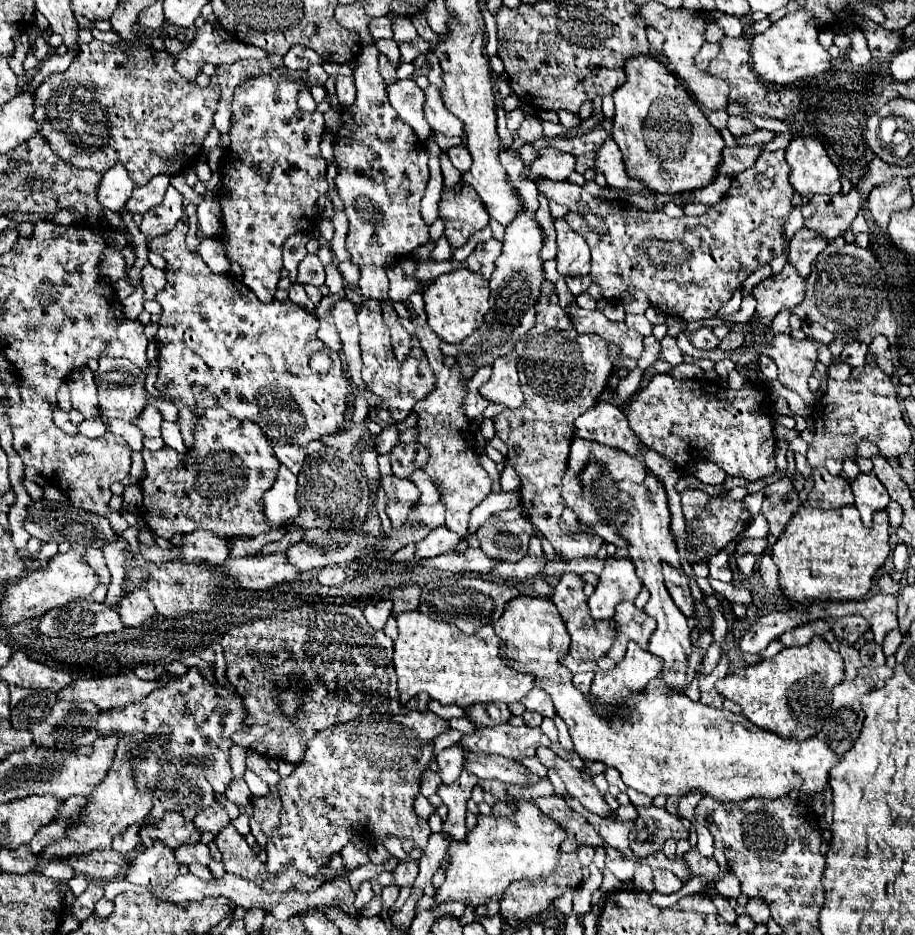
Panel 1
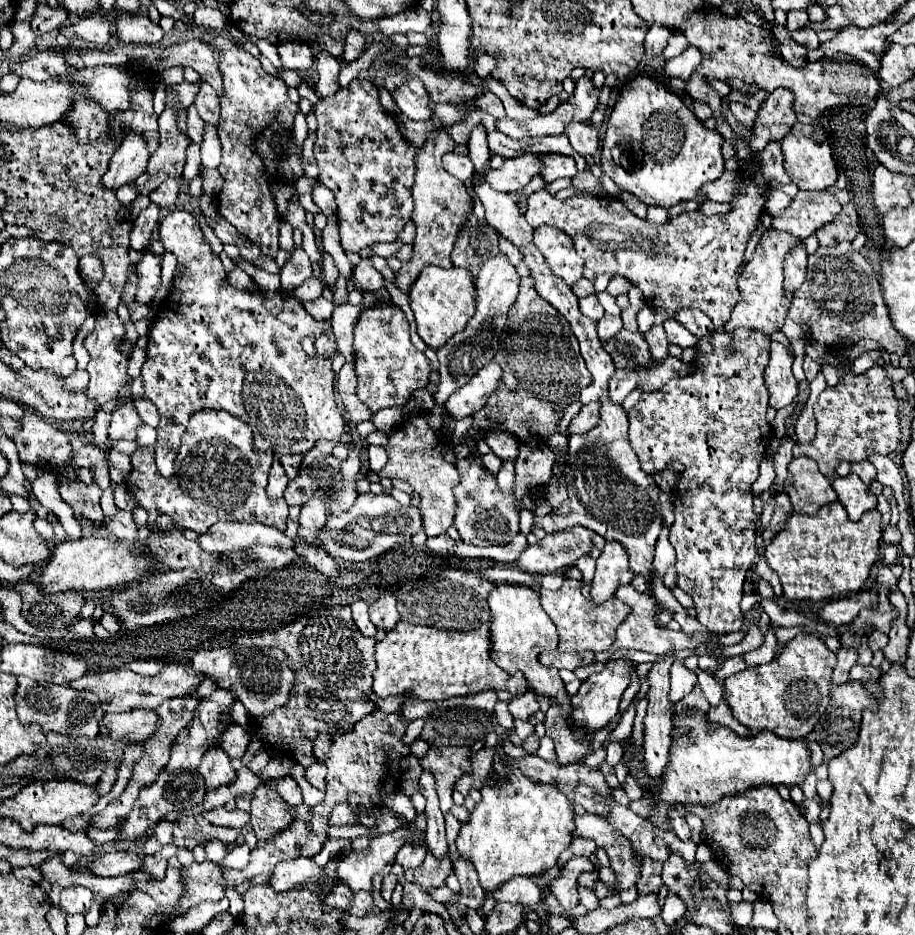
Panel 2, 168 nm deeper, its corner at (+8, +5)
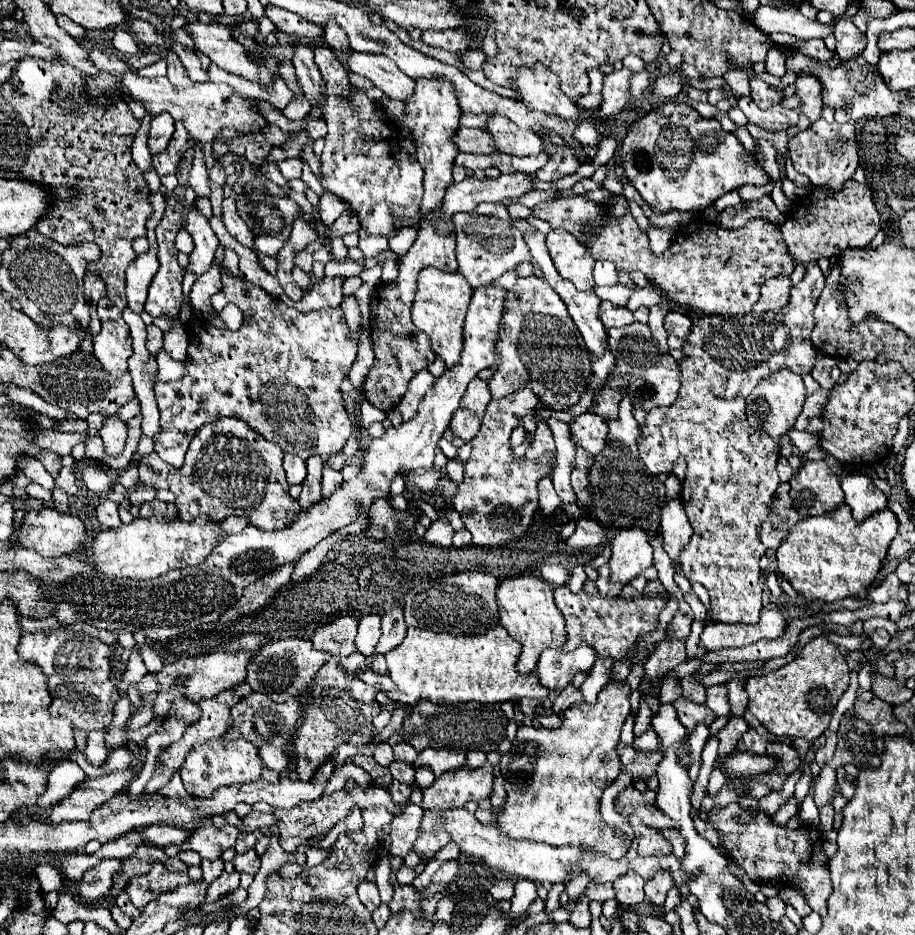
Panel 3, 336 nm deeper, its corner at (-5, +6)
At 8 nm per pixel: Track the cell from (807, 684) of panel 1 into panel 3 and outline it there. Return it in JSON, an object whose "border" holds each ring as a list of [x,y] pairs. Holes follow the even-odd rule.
{"border":[[[824,636],[812,638],[788,666],[746,680],[746,692],[750,698],[748,710],[760,720],[760,724],[776,736],[806,738],[812,742],[812,714],[814,714],[814,740],[824,734],[830,718],[836,710],[836,702],[850,684],[850,668],[844,654],[834,642]]]}

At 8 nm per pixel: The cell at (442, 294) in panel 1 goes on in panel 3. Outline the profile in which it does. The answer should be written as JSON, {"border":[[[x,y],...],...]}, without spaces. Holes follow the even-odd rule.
{"border":[[[424,268],[418,274],[418,290],[412,304],[412,322],[430,338],[430,346],[436,356],[444,360],[446,368],[458,364],[462,352],[462,326],[470,304],[472,288],[460,272],[442,272],[438,268]]]}

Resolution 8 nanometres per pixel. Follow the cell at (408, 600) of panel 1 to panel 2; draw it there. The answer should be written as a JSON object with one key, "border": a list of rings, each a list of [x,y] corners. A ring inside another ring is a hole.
{"border":[[[387,593],[377,599],[377,607],[369,607],[369,615],[375,627],[379,629],[393,629],[393,625],[399,621],[399,611],[397,611],[397,597],[393,593]]]}

